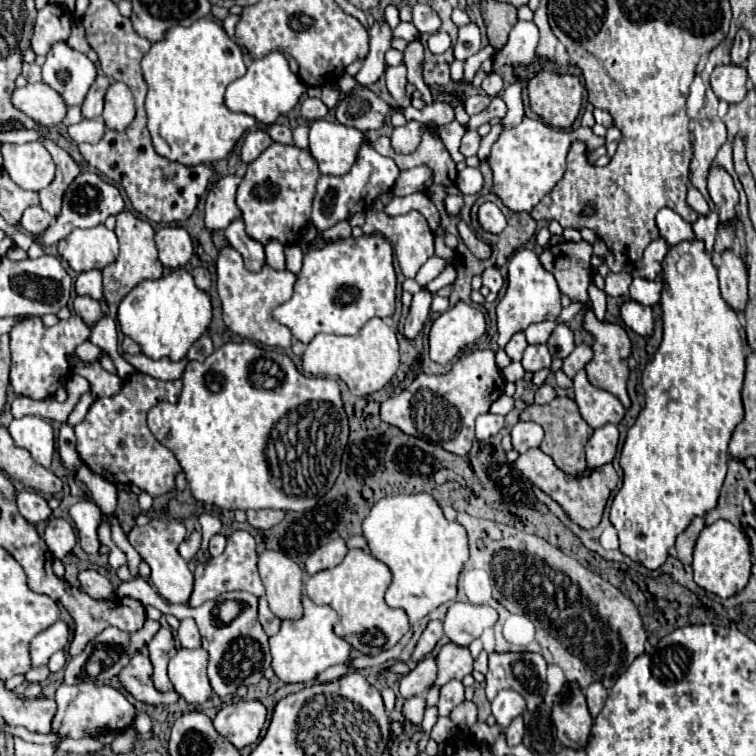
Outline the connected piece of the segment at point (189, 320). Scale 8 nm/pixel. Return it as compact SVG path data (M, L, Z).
M175 269L157 281L139 283L119 305L119 327L123 335L141 345L149 359L185 359L189 347L205 335L211 323L211 297L199 289L185 269Z

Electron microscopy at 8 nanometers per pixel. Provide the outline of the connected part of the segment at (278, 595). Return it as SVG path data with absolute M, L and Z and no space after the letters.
M265 551L259 555L259 575L267 589L271 611L279 619L303 617L303 571L281 551Z

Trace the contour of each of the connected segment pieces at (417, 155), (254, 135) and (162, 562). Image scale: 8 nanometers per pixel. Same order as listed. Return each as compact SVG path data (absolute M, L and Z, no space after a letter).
M429 131L423 133L423 141L421 141L419 149L411 155L399 155L393 149L383 149L383 137L379 137L373 147L377 153L391 157L401 171L407 171L407 169L413 169L419 165L427 165L433 171L435 185L451 185L455 181L457 171L455 171L455 163L449 157L449 151L445 149L443 141L435 135L431 135Z
M259 129L259 131L247 133L247 137L245 137L245 141L243 141L243 149L241 149L241 159L243 159L243 163L255 161L271 143L273 143L273 141L271 141L271 137L269 137L267 131L261 131L261 129Z
M151 519L151 523L145 527L135 525L127 533L127 541L135 547L135 551L151 567L151 581L153 581L157 593L165 601L175 603L175 605L187 605L191 599L191 593L193 593L193 573L189 571L187 563L177 553L177 545L185 539L185 535L187 535L187 529L183 523L159 521L159 519Z

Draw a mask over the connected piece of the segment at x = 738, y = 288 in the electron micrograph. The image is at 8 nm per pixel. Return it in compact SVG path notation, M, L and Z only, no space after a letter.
M735 251L723 253L723 263L719 267L719 283L721 283L721 297L725 299L725 303L737 313L745 311L747 269Z

